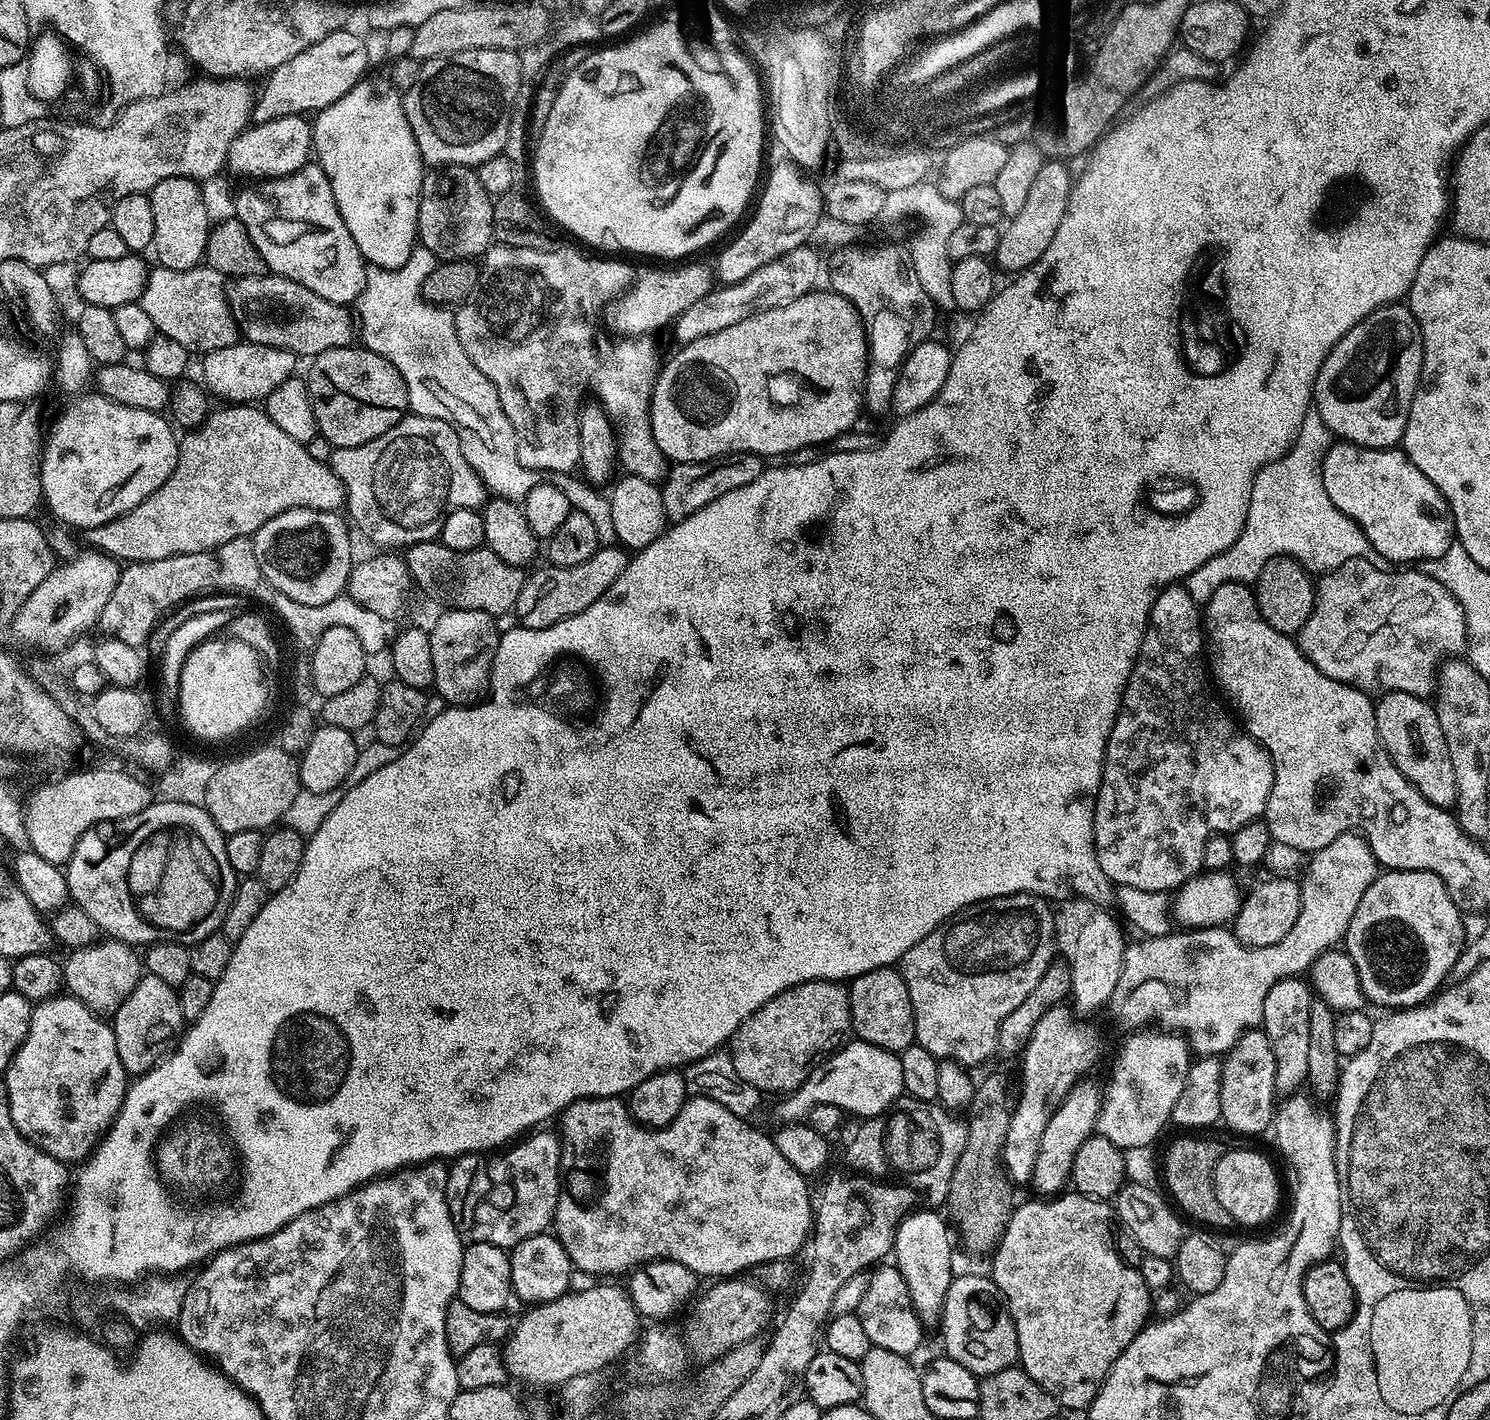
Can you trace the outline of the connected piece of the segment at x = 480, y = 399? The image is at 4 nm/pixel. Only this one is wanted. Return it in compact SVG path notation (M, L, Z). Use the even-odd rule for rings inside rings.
M417 246L402 266L369 266L366 286L354 305L359 339L364 339L363 347L386 358L400 371L406 382L409 409L415 415L438 418L456 429L462 454L480 475L485 489L501 500L522 502L538 486L537 477L531 474L531 468L518 462L516 431L506 418L506 410L502 410L498 390L462 350L455 315L447 308L427 304L420 294L422 282L437 263L430 249Z

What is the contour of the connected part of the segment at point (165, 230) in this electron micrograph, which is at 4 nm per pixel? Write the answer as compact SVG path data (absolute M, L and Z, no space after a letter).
M181 176L166 178L158 182L158 186L154 186L147 195L154 210L154 238L151 251L156 252L155 263L170 270L201 267L210 227L210 219L203 205L201 185Z

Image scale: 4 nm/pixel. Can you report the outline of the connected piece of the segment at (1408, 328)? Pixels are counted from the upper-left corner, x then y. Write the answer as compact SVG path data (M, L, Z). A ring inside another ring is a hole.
M1397 302L1395 304L1385 304L1382 308L1376 308L1354 330L1347 332L1345 336L1330 350L1326 362L1322 362L1322 370L1318 370L1316 385L1312 391L1314 397L1314 411L1326 422L1328 429L1332 431L1333 437L1349 444L1357 444L1359 448L1394 448L1403 441L1406 430L1406 418L1412 412L1412 403L1416 387L1420 385L1420 371L1424 365L1424 336L1420 333L1420 323L1414 318L1412 309L1407 303Z

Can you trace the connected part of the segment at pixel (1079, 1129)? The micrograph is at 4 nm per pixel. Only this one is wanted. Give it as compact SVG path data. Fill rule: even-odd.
M1081 1078L1066 1094L1066 1098L1054 1110L1050 1122L1046 1122L1046 1131L1042 1134L1042 1143L1038 1146L1038 1162L1034 1164L1031 1187L1036 1187L1040 1194L1056 1194L1069 1183L1074 1158L1078 1146L1092 1139L1096 1132L1096 1123L1100 1117L1100 1108L1104 1105L1104 1092L1089 1078Z

